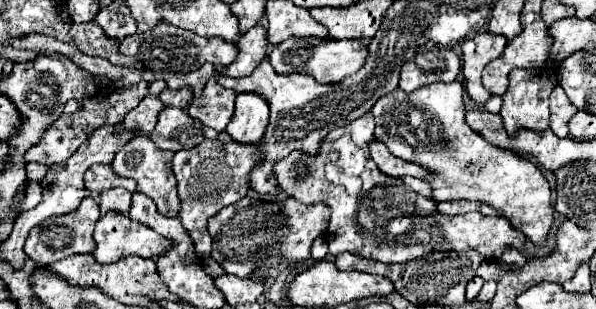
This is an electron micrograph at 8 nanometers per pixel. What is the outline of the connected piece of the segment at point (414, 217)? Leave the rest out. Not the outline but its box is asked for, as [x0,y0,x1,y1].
[275,111,525,263]

